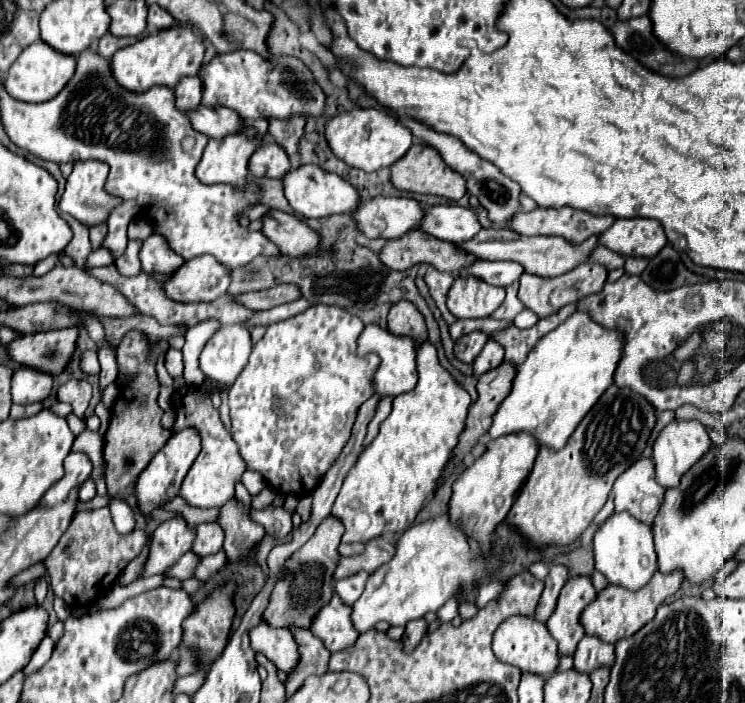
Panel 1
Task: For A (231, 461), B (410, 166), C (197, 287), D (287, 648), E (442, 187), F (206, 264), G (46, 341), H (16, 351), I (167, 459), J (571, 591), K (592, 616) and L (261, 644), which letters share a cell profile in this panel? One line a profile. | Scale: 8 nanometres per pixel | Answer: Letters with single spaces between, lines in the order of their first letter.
A
B E
C F
D L
G H
I
J
K

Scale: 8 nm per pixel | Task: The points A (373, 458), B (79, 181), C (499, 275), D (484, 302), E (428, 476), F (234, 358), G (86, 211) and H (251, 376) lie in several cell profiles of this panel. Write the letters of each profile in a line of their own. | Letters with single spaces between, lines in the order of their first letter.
A E
B G
C
D
F
H

